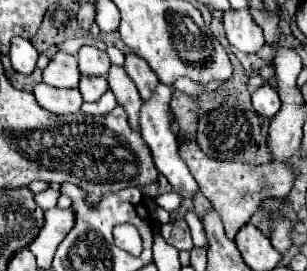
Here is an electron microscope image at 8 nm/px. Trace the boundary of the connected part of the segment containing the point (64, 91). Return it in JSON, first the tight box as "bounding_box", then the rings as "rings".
{"bounding_box":[33,82,83,114],"rings":[[[45,82],[37,84],[33,90],[39,106],[53,114],[75,114],[79,112],[83,98],[77,88],[53,88]]]}

